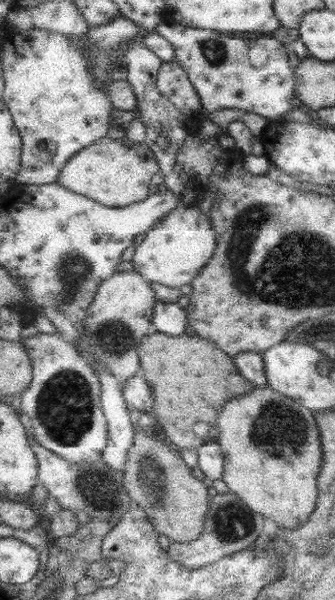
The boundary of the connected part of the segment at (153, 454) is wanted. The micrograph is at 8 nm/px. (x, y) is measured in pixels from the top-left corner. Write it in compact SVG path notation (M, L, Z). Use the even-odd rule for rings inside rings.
M138 429L124 475L124 484L131 499L148 513L159 534L169 537L171 542L192 542L200 538L212 497L202 479L195 478L192 469L186 466L178 448L163 436Z

